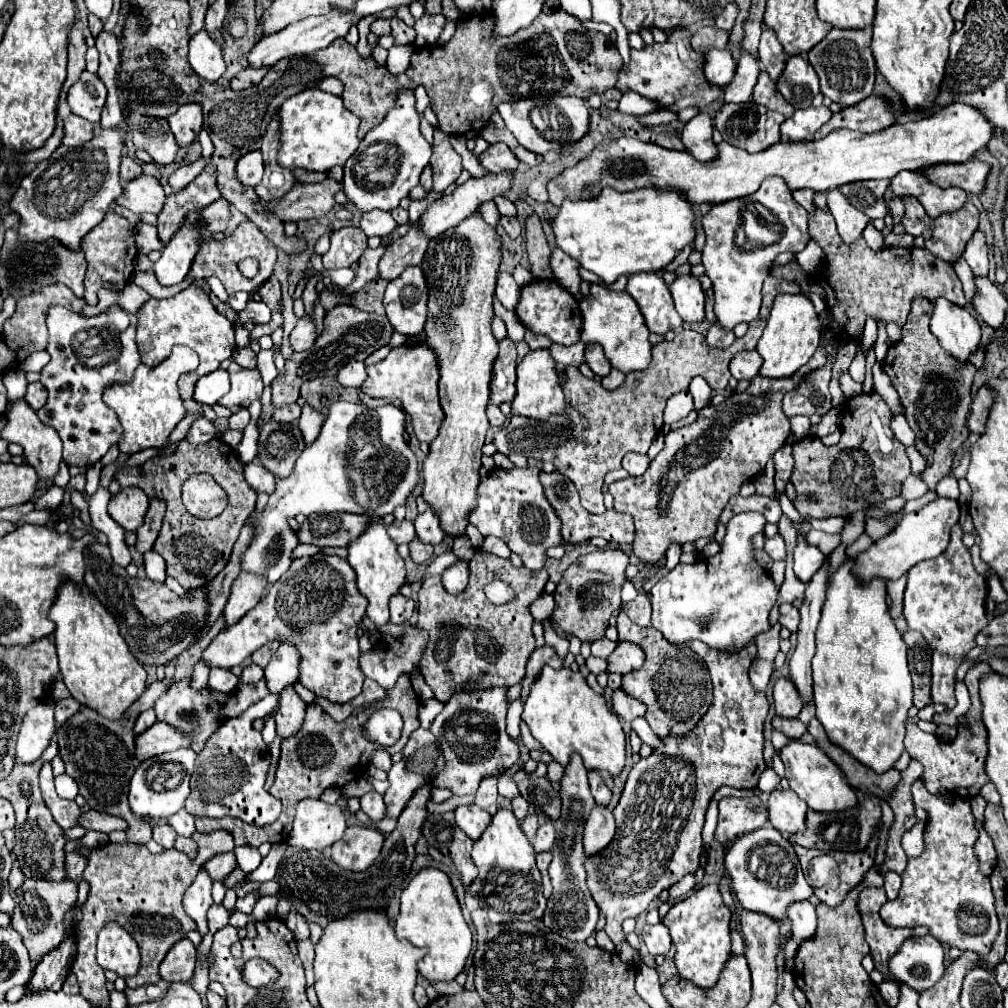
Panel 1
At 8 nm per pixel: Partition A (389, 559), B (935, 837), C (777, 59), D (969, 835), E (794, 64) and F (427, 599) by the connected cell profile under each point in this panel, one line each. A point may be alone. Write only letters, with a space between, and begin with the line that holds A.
A
B D
C
E
F

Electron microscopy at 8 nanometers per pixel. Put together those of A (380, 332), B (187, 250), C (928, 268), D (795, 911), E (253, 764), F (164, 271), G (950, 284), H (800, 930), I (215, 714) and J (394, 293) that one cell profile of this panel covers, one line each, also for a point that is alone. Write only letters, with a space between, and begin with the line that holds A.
A
B F
C G
D H
E
I
J

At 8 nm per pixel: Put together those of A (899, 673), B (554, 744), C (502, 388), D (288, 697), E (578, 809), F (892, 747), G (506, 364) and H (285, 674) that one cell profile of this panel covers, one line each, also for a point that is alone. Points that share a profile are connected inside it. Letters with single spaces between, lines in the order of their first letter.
A F
B
C G
D
E
H

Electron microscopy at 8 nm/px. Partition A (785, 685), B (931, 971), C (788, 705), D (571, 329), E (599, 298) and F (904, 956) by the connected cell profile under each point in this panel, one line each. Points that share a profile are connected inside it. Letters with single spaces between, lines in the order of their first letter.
A C
B F
D
E

